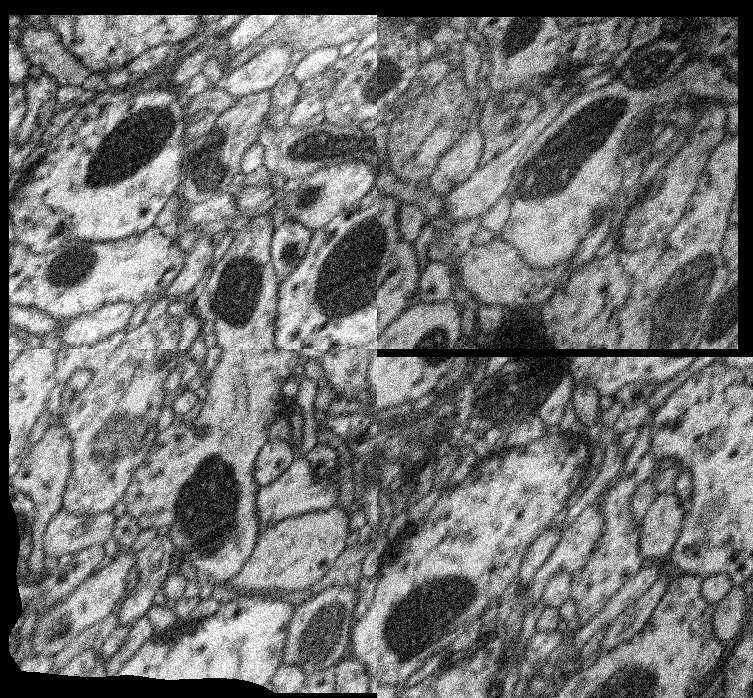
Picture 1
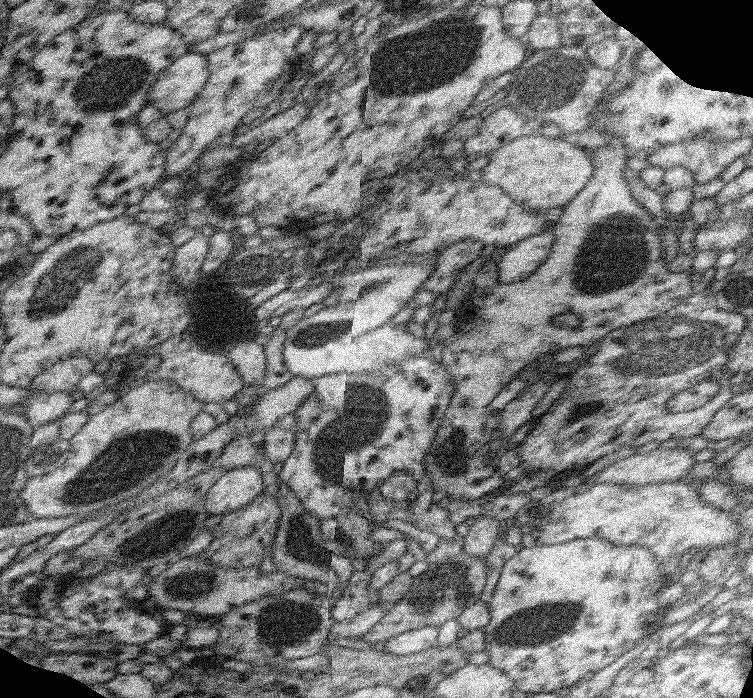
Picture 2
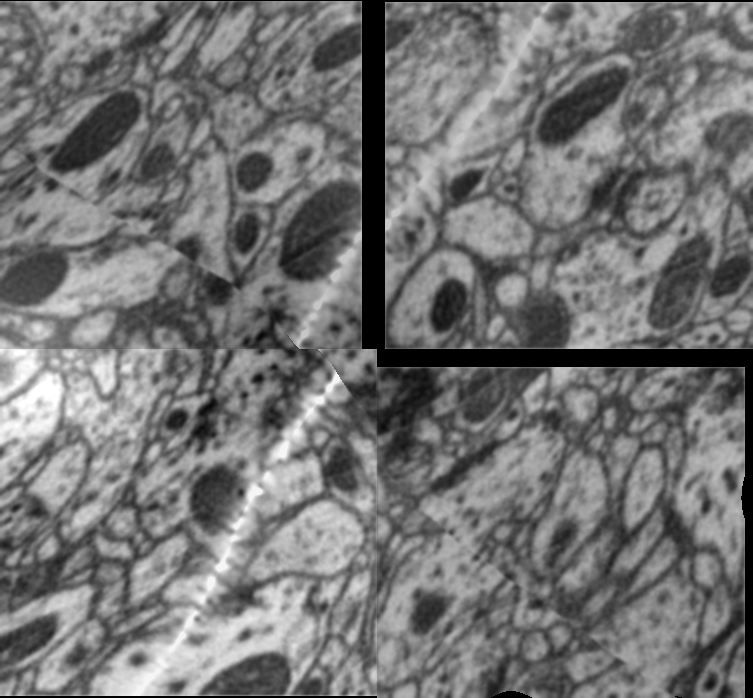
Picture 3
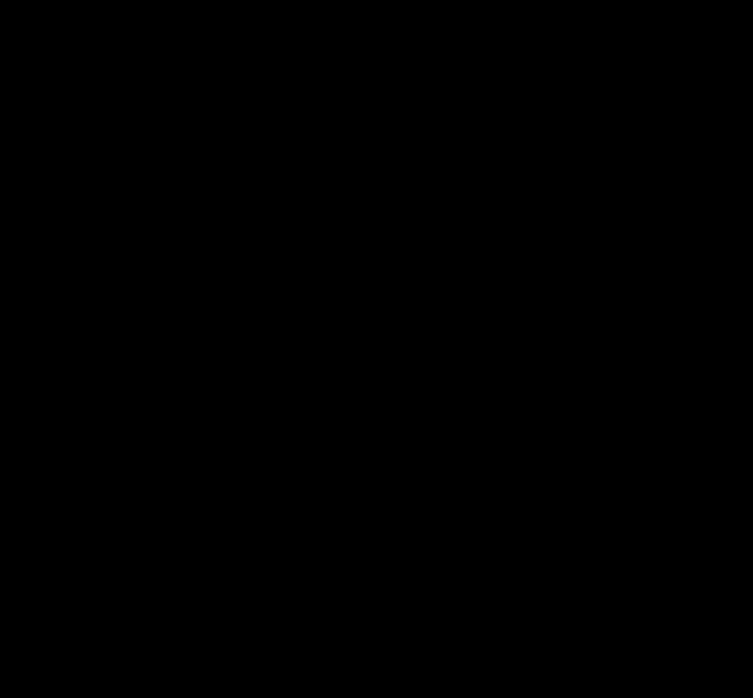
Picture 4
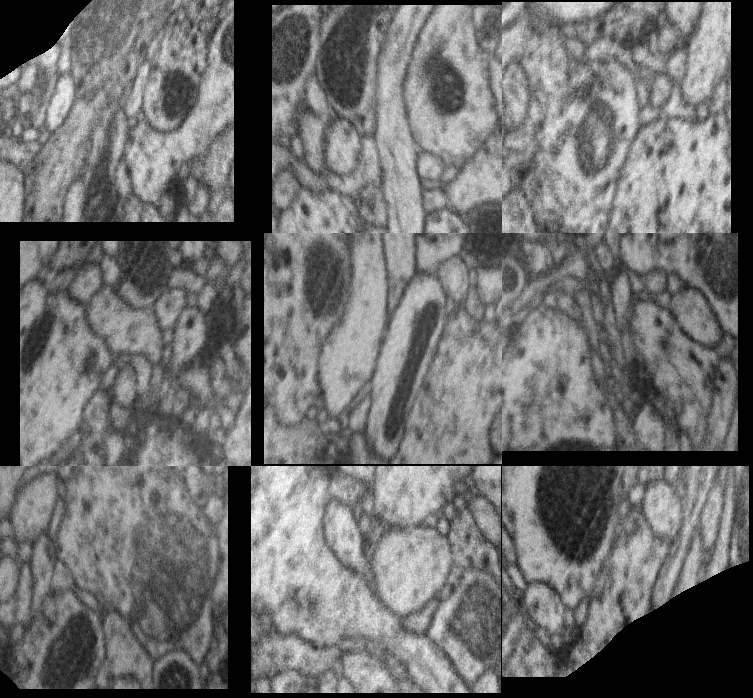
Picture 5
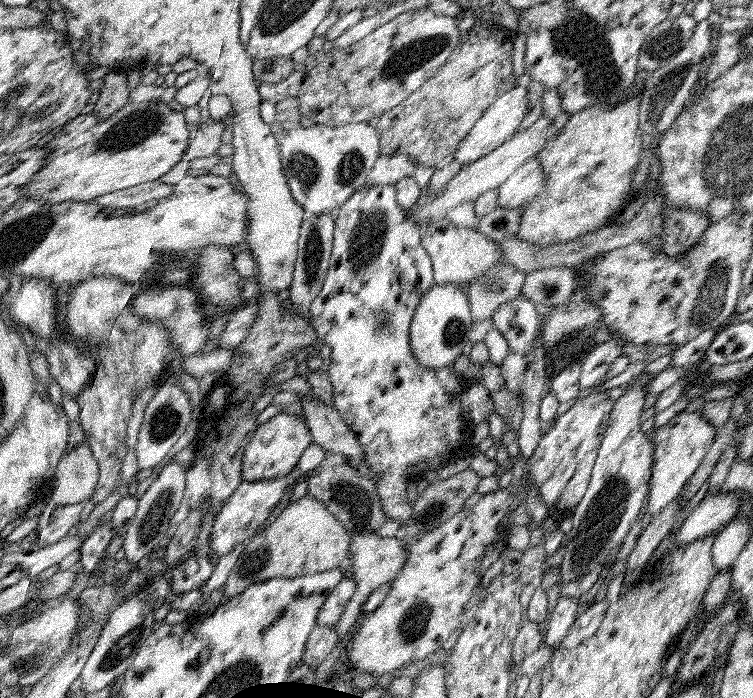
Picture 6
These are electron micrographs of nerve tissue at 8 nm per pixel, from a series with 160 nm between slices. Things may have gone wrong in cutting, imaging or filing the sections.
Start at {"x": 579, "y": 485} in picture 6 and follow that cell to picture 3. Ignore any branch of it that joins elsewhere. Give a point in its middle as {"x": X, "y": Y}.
{"x": 459, "y": 566}

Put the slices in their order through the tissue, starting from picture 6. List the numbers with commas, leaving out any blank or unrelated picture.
6, 3, 1, 2, 5

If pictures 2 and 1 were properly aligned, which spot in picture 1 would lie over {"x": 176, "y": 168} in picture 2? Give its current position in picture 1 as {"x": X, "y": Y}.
{"x": 628, "y": 457}

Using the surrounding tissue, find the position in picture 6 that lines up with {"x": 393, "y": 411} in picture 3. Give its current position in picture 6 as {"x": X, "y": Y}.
{"x": 424, "y": 421}

